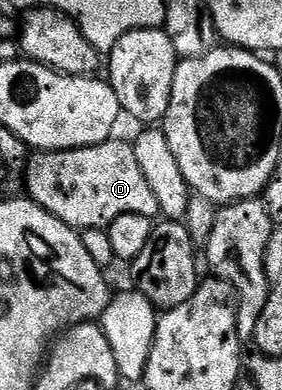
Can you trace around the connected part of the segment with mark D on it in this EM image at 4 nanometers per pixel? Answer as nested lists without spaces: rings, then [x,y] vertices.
[[[111,138],[103,144],[69,148],[63,152],[35,151],[24,169],[25,195],[75,230],[107,229],[112,221],[120,218],[120,214],[157,217],[158,203],[140,171],[133,147],[118,139]]]

